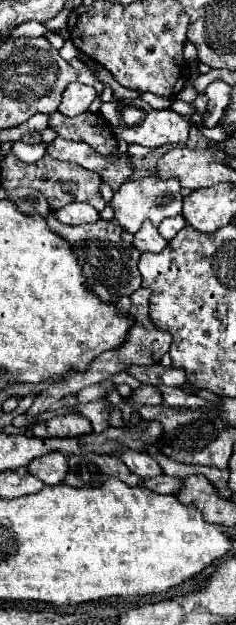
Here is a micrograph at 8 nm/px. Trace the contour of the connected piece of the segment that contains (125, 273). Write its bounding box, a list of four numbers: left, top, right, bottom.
[46,211,142,301]

